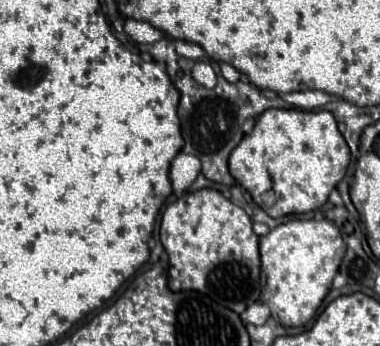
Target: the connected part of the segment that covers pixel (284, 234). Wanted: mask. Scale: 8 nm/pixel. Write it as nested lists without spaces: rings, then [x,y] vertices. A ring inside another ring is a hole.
[[[292,219],[260,237],[260,287],[272,317],[282,325],[306,325],[316,315],[316,309],[330,291],[344,253],[346,243],[338,227],[328,219]]]

